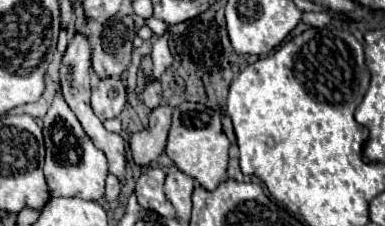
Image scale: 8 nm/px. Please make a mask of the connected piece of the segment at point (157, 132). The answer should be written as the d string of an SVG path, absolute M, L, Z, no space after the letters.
M171 107L153 109L149 115L149 125L143 131L131 135L129 149L133 161L139 167L151 165L163 153L169 125L171 125L171 111L173 111Z

